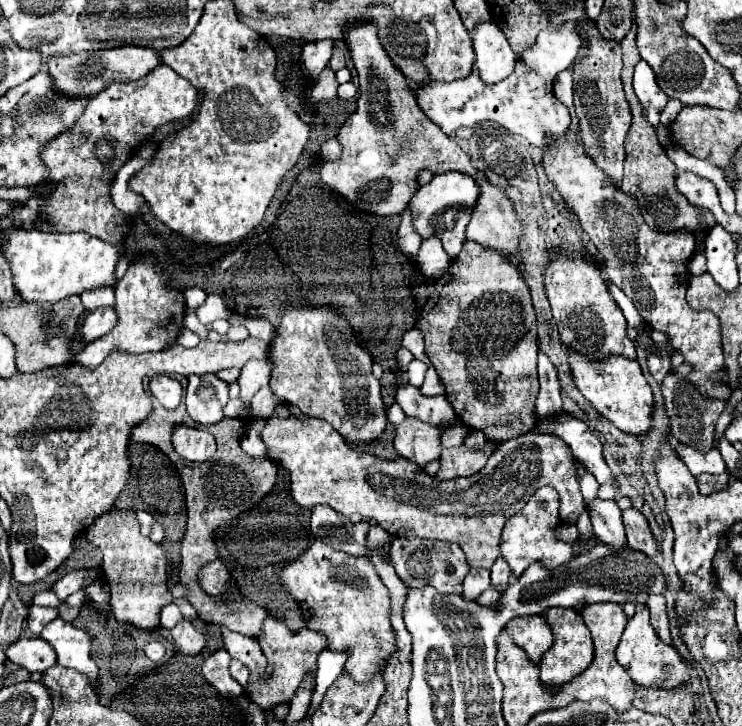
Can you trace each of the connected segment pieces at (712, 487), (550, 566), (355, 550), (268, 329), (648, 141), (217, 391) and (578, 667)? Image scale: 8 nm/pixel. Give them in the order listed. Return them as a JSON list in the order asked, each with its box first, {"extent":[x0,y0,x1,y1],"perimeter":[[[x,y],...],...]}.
[{"extent":[696,474,724,494],"perimeter":[[[698,474],[696,484],[698,484],[700,494],[712,494],[716,490],[722,490],[724,484],[716,484],[716,478],[718,476],[712,476],[712,474]]]},{"extent":[500,486,576,576],"perimeter":[[[544,486],[530,498],[530,502],[524,506],[522,512],[508,518],[508,522],[502,530],[500,556],[508,562],[510,572],[514,576],[522,576],[524,570],[534,562],[540,562],[544,566],[544,570],[552,572],[560,564],[568,564],[574,558],[574,554],[576,554],[574,546],[568,542],[560,542],[560,538],[556,538],[556,534],[552,534],[552,530],[556,530],[556,526],[560,526],[560,522],[562,522],[558,506],[560,506],[560,498],[558,498],[556,490],[550,486]]]},{"extent":[310,506,368,556],"perimeter":[[[314,506],[310,520],[312,536],[352,556],[364,556],[364,542],[368,534],[368,522],[350,524],[340,514],[334,514],[330,506]]]},{"extent":[244,318,274,342],"perimeter":[[[264,318],[246,320],[244,326],[248,328],[252,338],[258,338],[258,340],[264,340],[264,342],[270,342],[274,338],[274,326],[268,320],[264,320]]]},{"extent":[620,24,716,232],"perimeter":[[[632,24],[630,34],[624,38],[624,42],[620,46],[622,46],[622,54],[624,54],[622,84],[624,84],[624,92],[626,92],[630,110],[632,110],[632,126],[630,126],[630,132],[628,132],[626,142],[624,142],[626,160],[624,160],[624,180],[620,184],[620,190],[626,192],[626,194],[632,194],[638,200],[640,212],[642,212],[646,224],[652,230],[658,230],[658,232],[674,232],[674,230],[682,230],[682,228],[692,230],[692,232],[698,232],[700,228],[710,230],[712,226],[716,226],[714,216],[706,210],[694,208],[684,198],[684,194],[680,194],[676,190],[676,186],[674,186],[676,166],[668,160],[664,148],[658,144],[656,132],[654,132],[652,126],[648,126],[648,120],[642,116],[642,106],[640,106],[636,94],[634,94],[632,70],[634,70],[636,62],[640,62],[640,54],[638,54],[638,48],[636,48],[636,24]]]},{"extent":[186,374,228,424],"perimeter":[[[190,374],[188,376],[188,388],[186,388],[186,410],[192,416],[192,420],[196,420],[198,424],[216,424],[224,418],[222,410],[228,402],[228,384],[222,382],[216,374]]]},{"extent":[538,608,594,690],"perimeter":[[[548,608],[548,610],[544,610],[544,618],[548,618],[548,626],[552,626],[554,642],[552,642],[552,650],[548,650],[548,654],[544,654],[544,660],[540,660],[538,668],[540,668],[540,684],[548,686],[552,690],[552,688],[560,688],[560,686],[568,684],[572,678],[576,678],[590,666],[590,662],[594,658],[594,646],[592,646],[590,630],[586,628],[578,610]]]}]

